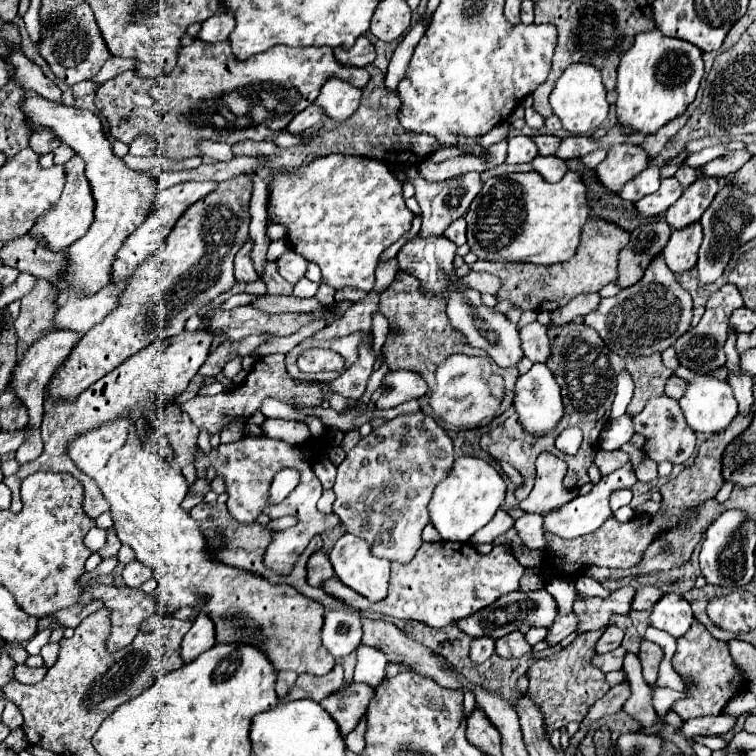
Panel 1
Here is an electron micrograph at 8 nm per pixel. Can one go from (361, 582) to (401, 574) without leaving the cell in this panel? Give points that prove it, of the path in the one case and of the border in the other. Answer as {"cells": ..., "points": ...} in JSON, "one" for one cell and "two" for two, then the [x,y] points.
{"cells":"two","points":[[335,576],[344,585],[366,597],[368,601],[371,601],[371,604],[376,604],[388,596],[391,562]]}

